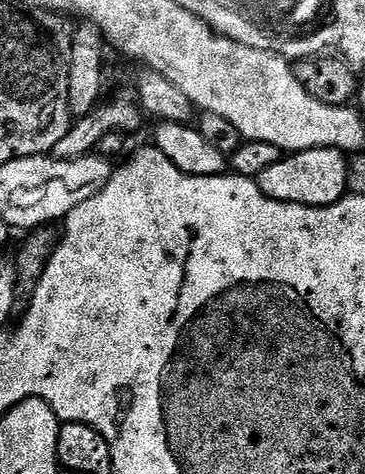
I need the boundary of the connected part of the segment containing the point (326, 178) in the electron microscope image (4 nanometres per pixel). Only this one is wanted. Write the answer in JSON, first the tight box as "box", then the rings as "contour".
{"box":[256,147,347,207],"contour":[[[318,147],[281,158],[268,167],[256,180],[264,195],[283,203],[304,204],[307,207],[329,207],[345,198],[347,154],[333,147]]]}

